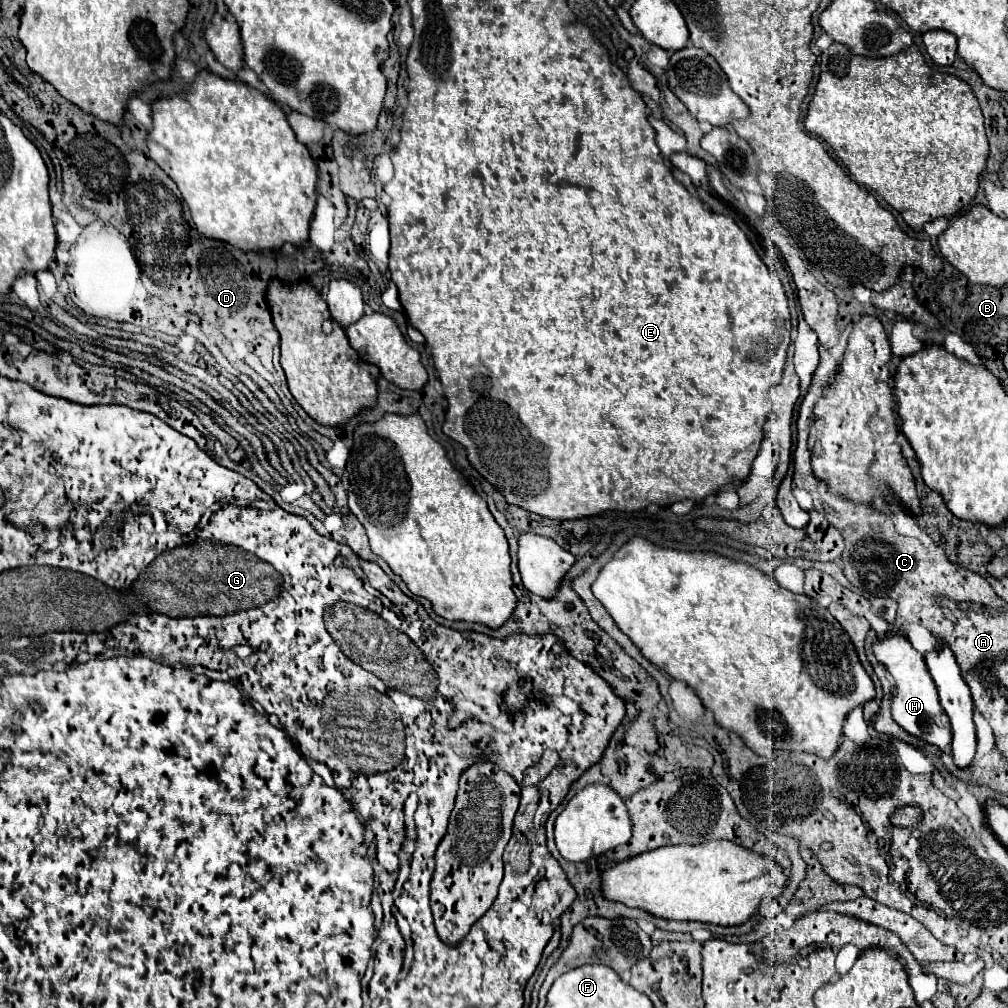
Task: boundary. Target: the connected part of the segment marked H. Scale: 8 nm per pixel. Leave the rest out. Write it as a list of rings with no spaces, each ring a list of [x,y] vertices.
[[[898,633],[876,637],[876,641],[872,643],[872,651],[874,651],[878,663],[882,663],[884,669],[896,681],[896,693],[892,695],[894,721],[902,729],[906,729],[910,735],[914,735],[926,743],[934,743],[940,749],[946,749],[952,741],[952,731],[950,731],[948,717],[944,715],[944,711],[940,711],[940,703],[936,699],[936,685],[932,683],[932,677],[928,675],[924,655],[920,651],[916,651],[904,635],[898,635]]]

